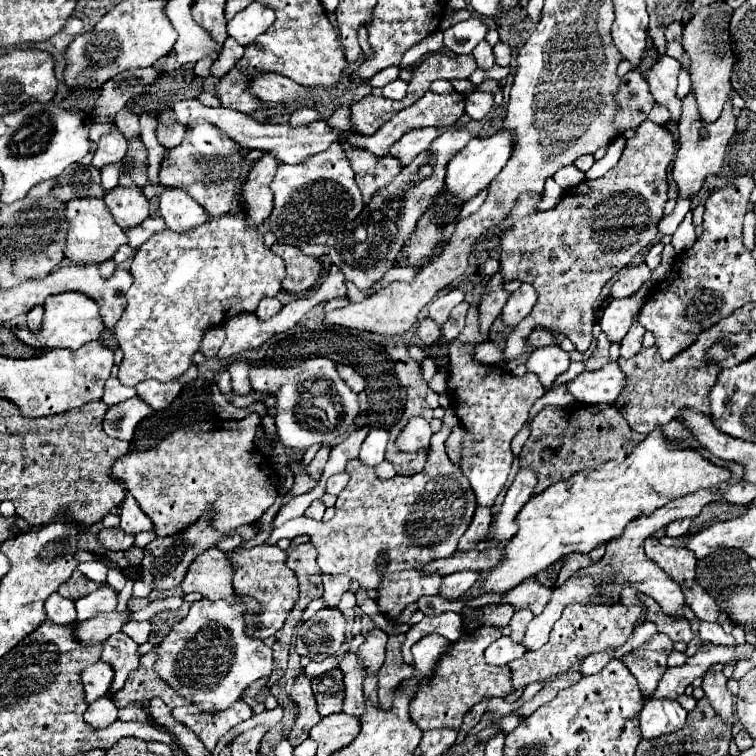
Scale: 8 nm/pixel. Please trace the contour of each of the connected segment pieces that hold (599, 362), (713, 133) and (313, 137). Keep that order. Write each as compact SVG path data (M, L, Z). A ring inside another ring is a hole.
M604 332L598 336L598 346L594 350L594 354L588 358L586 362L586 370L598 370L602 366L606 366L610 362L610 356L608 356L608 350L610 350L610 342L608 338L604 338Z
M688 94L684 98L682 118L678 122L680 138L678 138L678 150L676 150L676 158L674 158L674 166L672 166L672 176L678 184L678 198L694 198L698 194L698 190L702 188L706 176L720 172L726 146L736 132L736 118L732 114L732 102L726 102L722 116L716 122L712 122L710 126L706 126L704 138L698 138L698 128L700 128L700 116L696 110L696 100L692 94Z
M180 100L180 102L176 102L174 110L176 110L178 124L188 126L188 124L198 122L198 120L210 122L210 124L218 126L224 134L228 134L242 148L248 148L248 150L256 148L256 150L262 150L266 154L274 154L280 162L286 162L286 164L288 162L290 164L304 162L306 156L326 150L330 146L330 142L340 142L340 136L342 136L340 130L330 128L324 120L316 120L316 122L310 122L306 126L296 126L296 128L292 128L290 124L260 124L252 116L240 114L236 110L230 110L230 108L208 108L200 100Z

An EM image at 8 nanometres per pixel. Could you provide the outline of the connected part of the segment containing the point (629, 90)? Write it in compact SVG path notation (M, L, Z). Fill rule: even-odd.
M630 70L620 80L614 100L618 104L618 110L612 124L616 126L618 136L642 124L654 106L654 98L648 90L648 82L640 76L638 70Z

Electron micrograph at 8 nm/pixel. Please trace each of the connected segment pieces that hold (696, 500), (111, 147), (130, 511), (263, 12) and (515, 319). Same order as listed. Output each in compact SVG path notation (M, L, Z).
M700 490L694 494L688 494L684 498L672 500L668 506L662 506L660 510L654 510L652 514L634 518L626 528L624 534L620 534L620 538L612 538L612 542L606 544L606 554L590 564L588 568L580 568L576 572L574 578L568 578L562 586L552 588L552 598L546 604L544 612L534 616L534 620L528 624L522 646L526 650L538 650L548 642L548 634L554 626L554 622L560 618L562 608L566 608L568 604L612 604L610 598L618 596L620 590L624 586L634 586L638 588L642 594L652 596L660 608L664 610L664 614L678 614L678 618L684 618L684 608L686 608L686 596L682 592L682 586L672 582L672 578L668 578L668 574L664 574L664 570L660 570L652 560L646 558L646 554L642 552L644 540L648 536L654 536L662 526L666 526L668 522L674 522L678 518L694 518L700 514L702 506L706 506L708 502L714 502L720 498L720 492L710 492L710 490Z
M112 124L110 132L104 134L100 138L100 142L96 144L96 152L94 152L94 158L92 158L92 166L104 168L106 164L120 162L124 158L124 154L126 154L126 144L128 144L128 140L120 132L120 128L116 124Z
M126 494L124 502L122 502L122 522L120 522L120 528L128 534L138 534L138 532L146 532L146 530L152 530L152 522L150 518L140 510L138 502L134 500L132 494Z
M252 2L228 22L228 36L232 36L238 44L248 46L256 40L256 36L266 32L272 22L274 12L258 2Z
M522 284L516 292L510 294L508 302L502 308L502 322L506 326L516 326L522 318L526 318L536 304L536 292L530 284Z

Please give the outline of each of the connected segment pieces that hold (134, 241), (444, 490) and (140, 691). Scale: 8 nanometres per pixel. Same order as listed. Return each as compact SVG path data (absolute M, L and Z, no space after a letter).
M148 216L140 226L134 226L132 230L124 230L124 232L126 232L126 236L128 236L128 244L136 250L136 248L140 248L154 232L160 232L160 230L164 230L164 228L166 228L166 224L164 224L162 218L152 218L152 216Z
M448 406L442 418L442 430L432 436L432 450L428 452L424 470L418 474L380 480L374 468L360 460L350 460L346 466L350 482L338 494L334 518L324 524L306 516L291 519L272 530L266 544L276 544L280 538L292 540L299 533L308 534L318 550L320 570L328 576L346 574L364 590L378 588L386 574L424 566L430 560L450 558L476 510L476 498L468 478L448 460L444 450L446 438L458 424L460 418Z
M156 650L144 654L140 658L140 666L136 672L130 674L128 682L124 684L122 690L116 692L114 696L114 704L118 708L126 706L128 702L146 702L146 700L152 700L154 696L162 698L164 704L168 708L176 708L176 706L186 706L188 700L180 698L164 680L160 680L154 670L152 670L152 664L156 660Z

